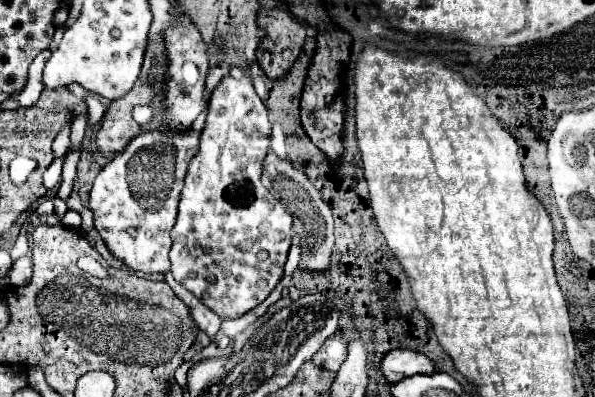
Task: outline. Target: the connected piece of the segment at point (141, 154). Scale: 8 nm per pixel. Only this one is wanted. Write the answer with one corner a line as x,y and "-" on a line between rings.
165,129
141,133
97,175
89,199
95,229
103,237
109,253
129,269
147,274
169,271
169,233
175,225
187,165
197,149
199,135
193,131
185,135
173,135

